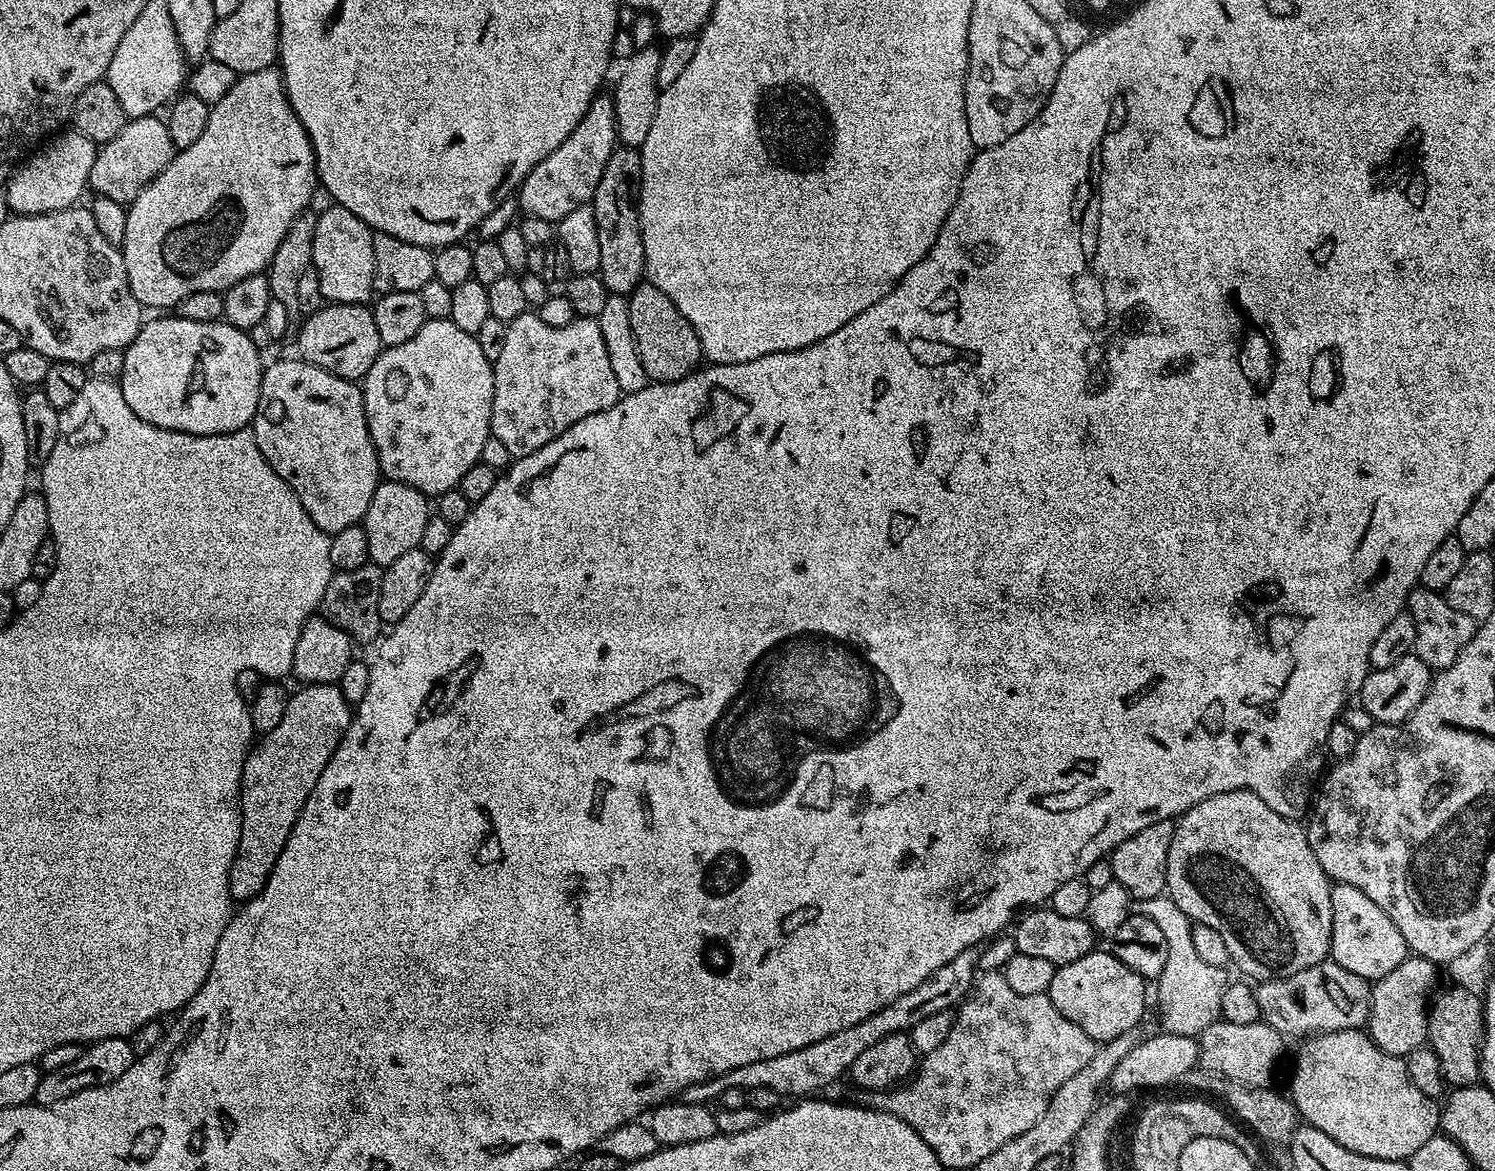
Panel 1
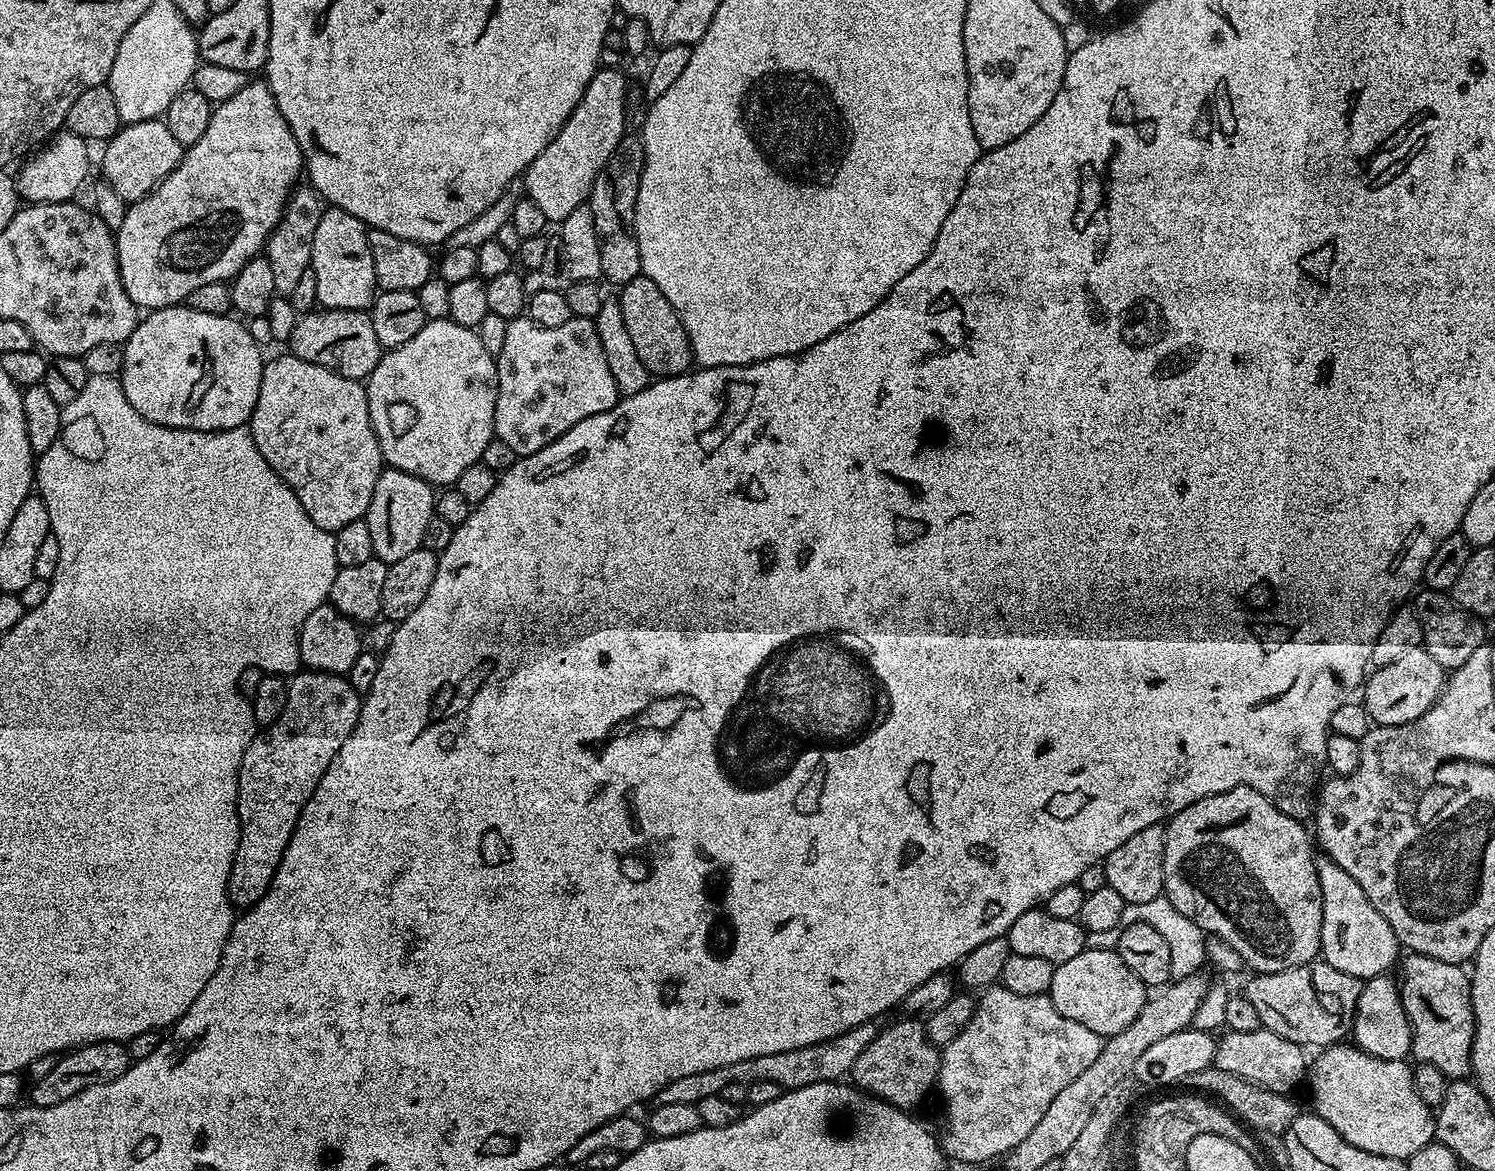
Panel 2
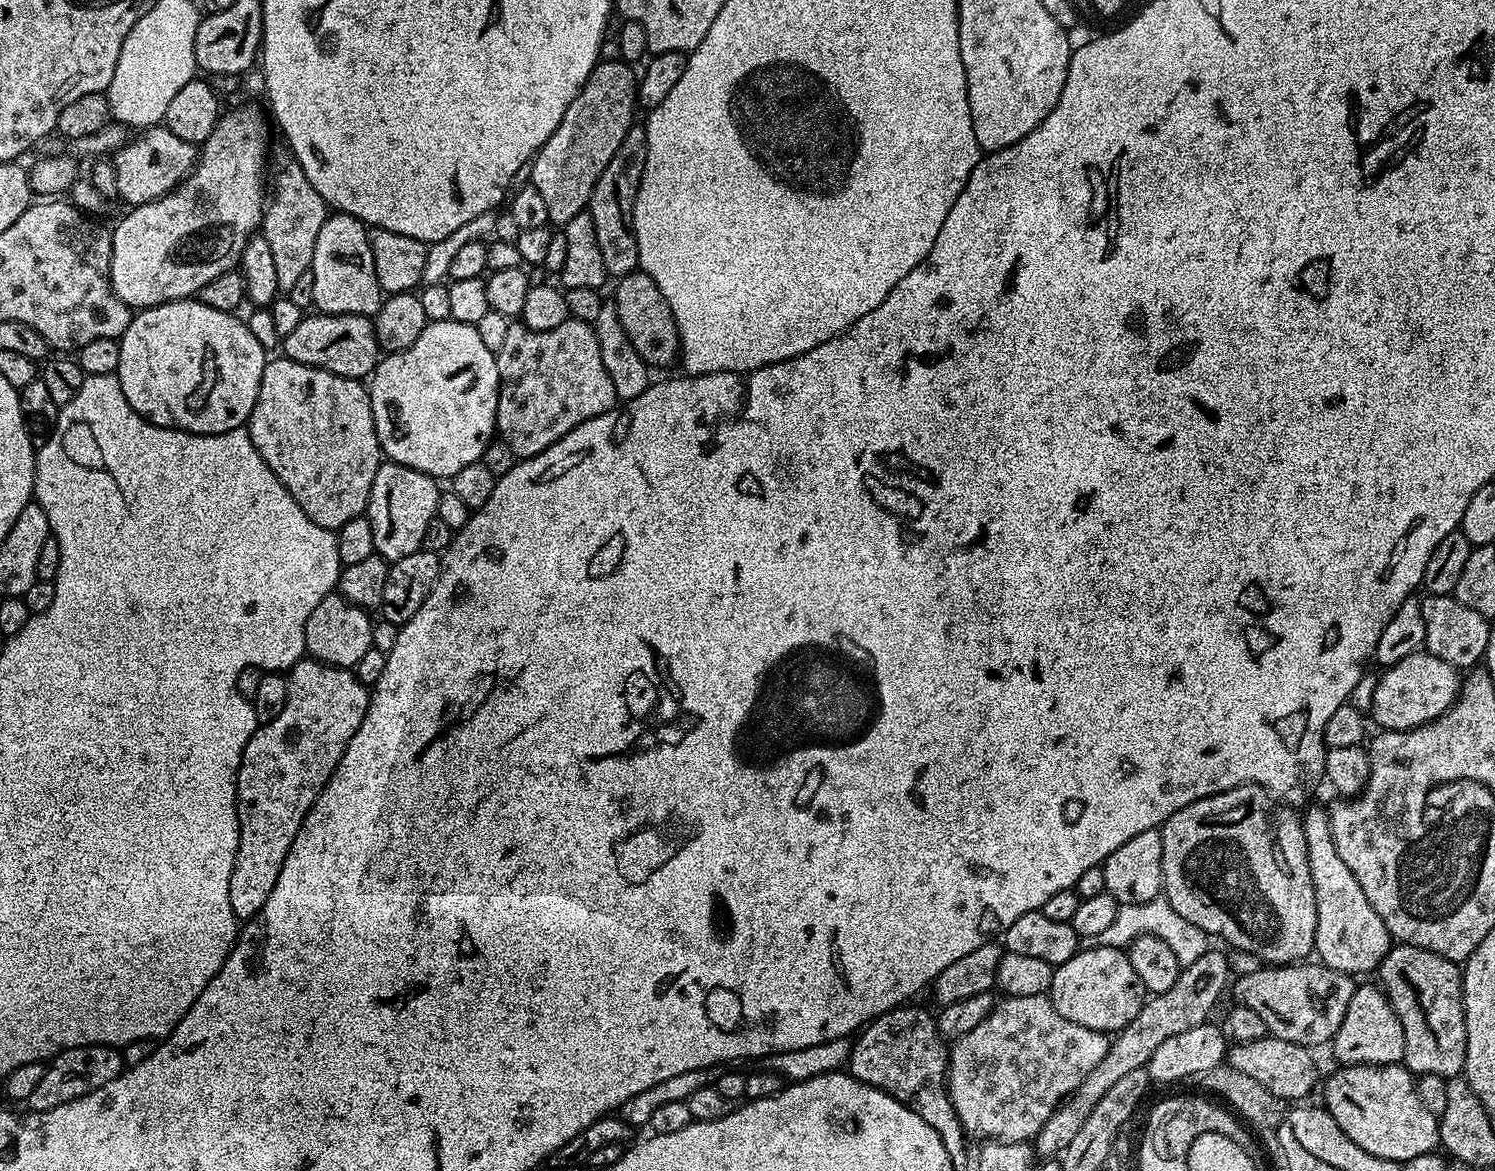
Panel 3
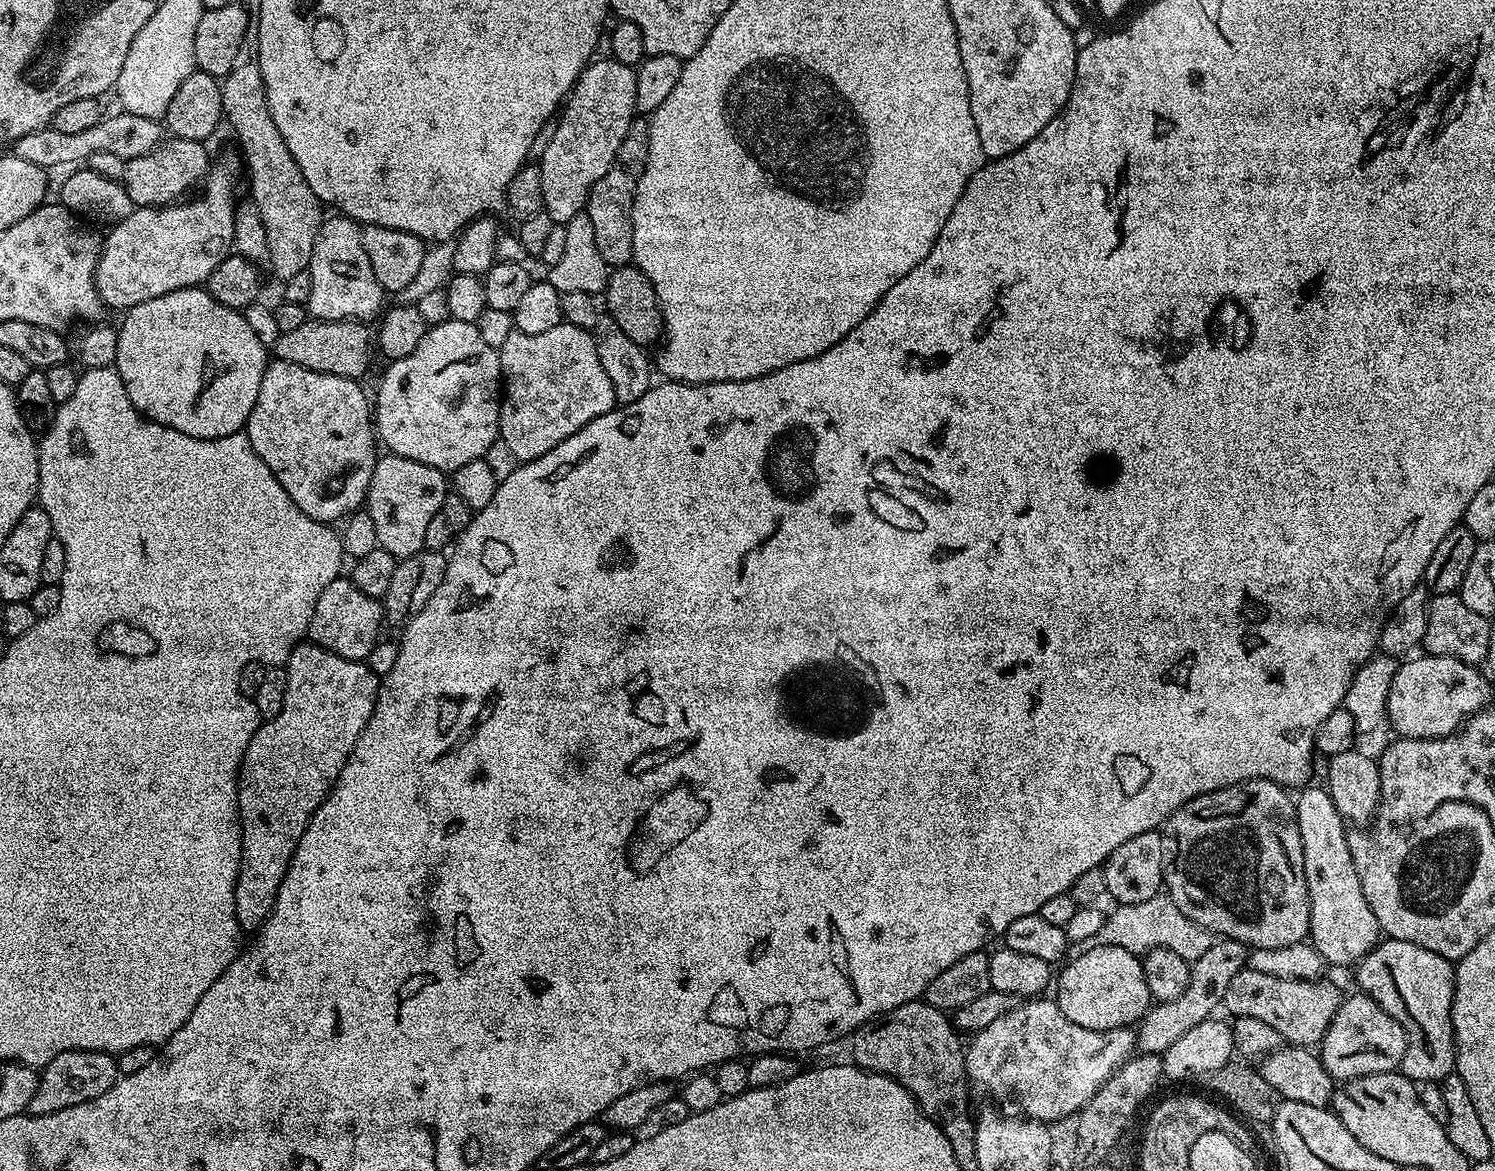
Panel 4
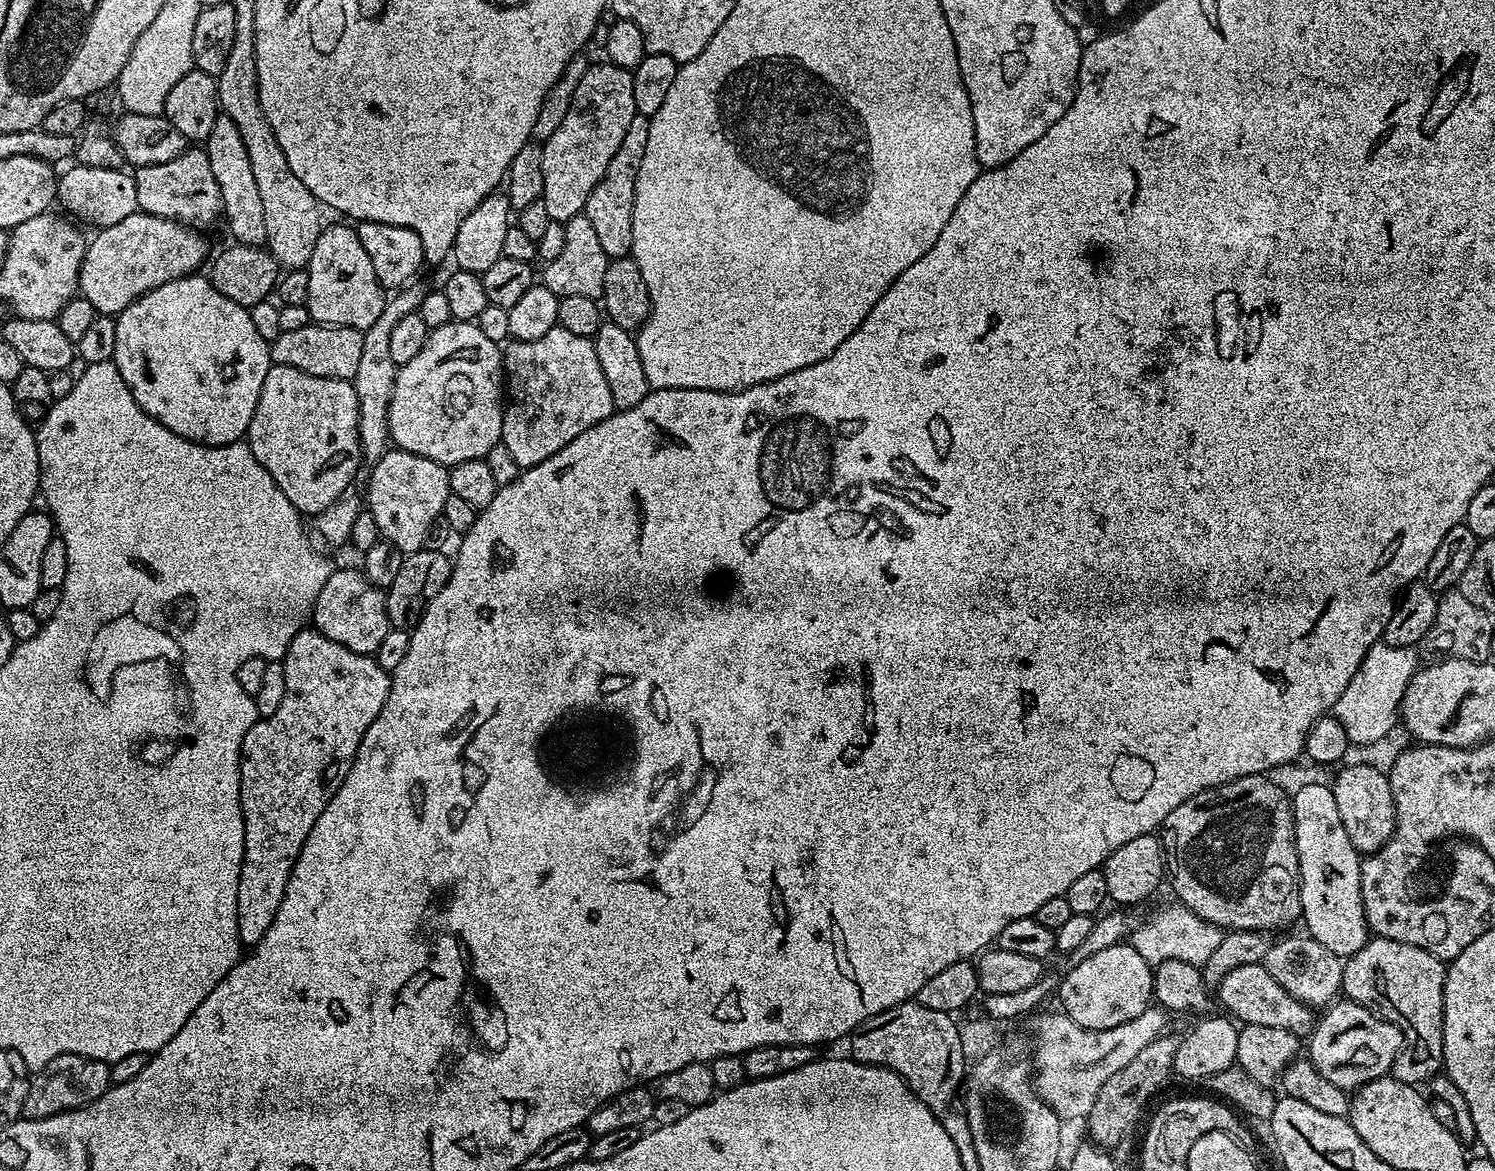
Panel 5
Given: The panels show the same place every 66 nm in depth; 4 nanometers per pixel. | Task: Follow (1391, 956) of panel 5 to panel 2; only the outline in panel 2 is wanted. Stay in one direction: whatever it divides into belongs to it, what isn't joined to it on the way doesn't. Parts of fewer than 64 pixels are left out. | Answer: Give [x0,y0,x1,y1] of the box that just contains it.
[1398,954,1476,1081]

